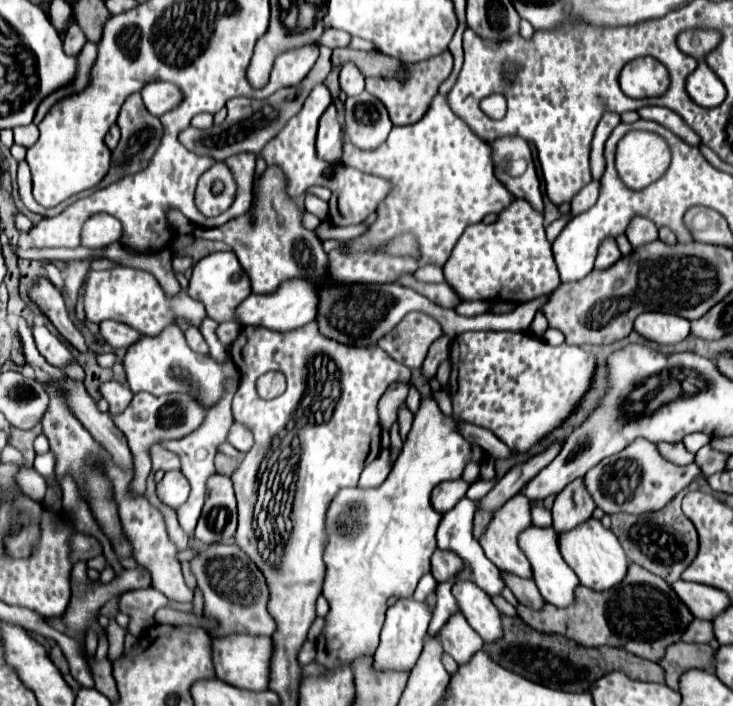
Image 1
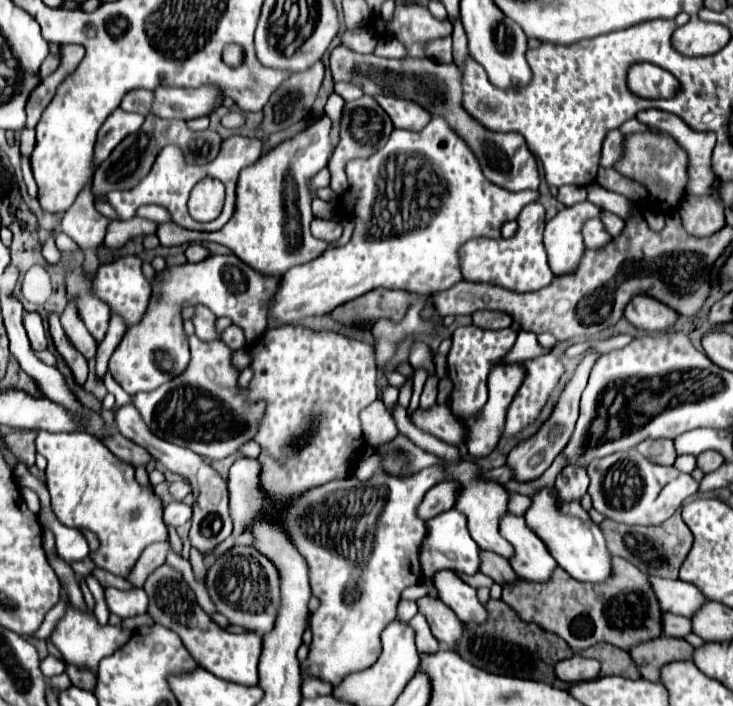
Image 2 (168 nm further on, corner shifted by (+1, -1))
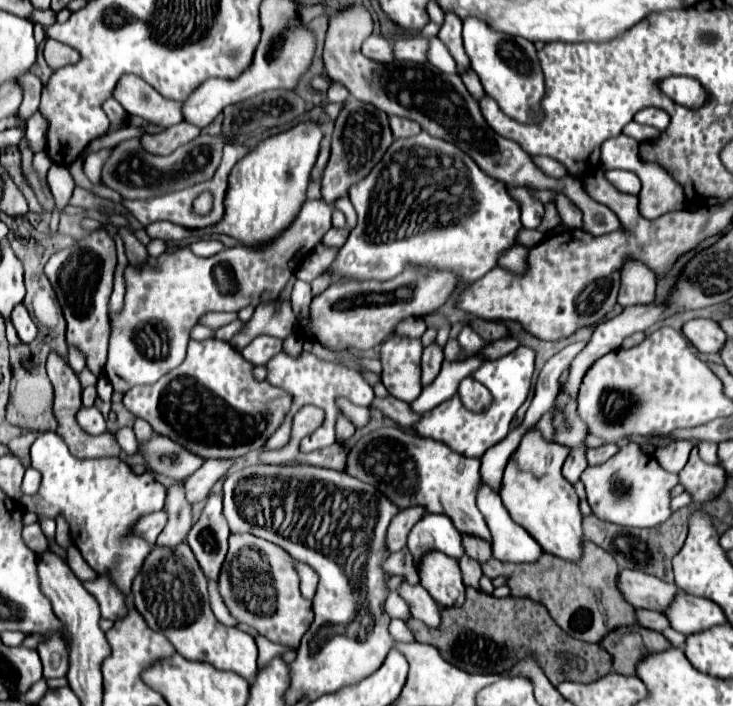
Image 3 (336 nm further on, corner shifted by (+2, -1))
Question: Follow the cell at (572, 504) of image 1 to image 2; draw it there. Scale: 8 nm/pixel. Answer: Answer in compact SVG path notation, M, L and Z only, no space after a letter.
M577 464L565 466L555 480L555 488L557 488L559 496L567 502L581 500L581 496L587 492L587 486L589 486L589 476L587 476L585 468L579 468Z

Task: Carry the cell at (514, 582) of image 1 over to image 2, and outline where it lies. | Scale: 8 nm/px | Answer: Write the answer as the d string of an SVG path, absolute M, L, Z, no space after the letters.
M481 550L479 552L479 560L481 560L479 572L491 576L497 584L505 584L505 582L511 582L511 580L515 582L517 580L517 574L513 572L513 568L511 568L507 558L503 558L499 554L493 554L493 552Z

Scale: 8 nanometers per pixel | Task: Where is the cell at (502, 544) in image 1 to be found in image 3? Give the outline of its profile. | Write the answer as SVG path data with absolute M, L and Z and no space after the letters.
M380 428L350 450L346 472L386 492L398 508L424 506L428 512L450 516L462 534L492 542L486 520L476 506L478 490L484 484L478 458L466 458L438 440L416 436L404 428Z

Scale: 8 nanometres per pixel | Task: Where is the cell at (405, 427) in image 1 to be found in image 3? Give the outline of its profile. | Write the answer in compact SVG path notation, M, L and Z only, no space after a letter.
M392 336L382 344L380 360L384 366L382 382L388 392L398 398L412 402L420 396L420 340L410 340L404 336Z

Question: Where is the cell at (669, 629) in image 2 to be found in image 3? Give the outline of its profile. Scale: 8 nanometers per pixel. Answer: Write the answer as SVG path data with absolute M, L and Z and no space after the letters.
M636 610L638 612L638 624L650 630L666 630L670 628L670 620L662 612L646 612L646 610Z

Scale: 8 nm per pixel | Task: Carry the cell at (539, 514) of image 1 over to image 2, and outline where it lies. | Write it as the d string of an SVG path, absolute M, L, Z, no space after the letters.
M511 492L511 504L507 504L507 508L509 508L509 512L513 512L513 514L517 514L517 516L523 516L525 510L529 508L529 504L531 504L529 496Z

